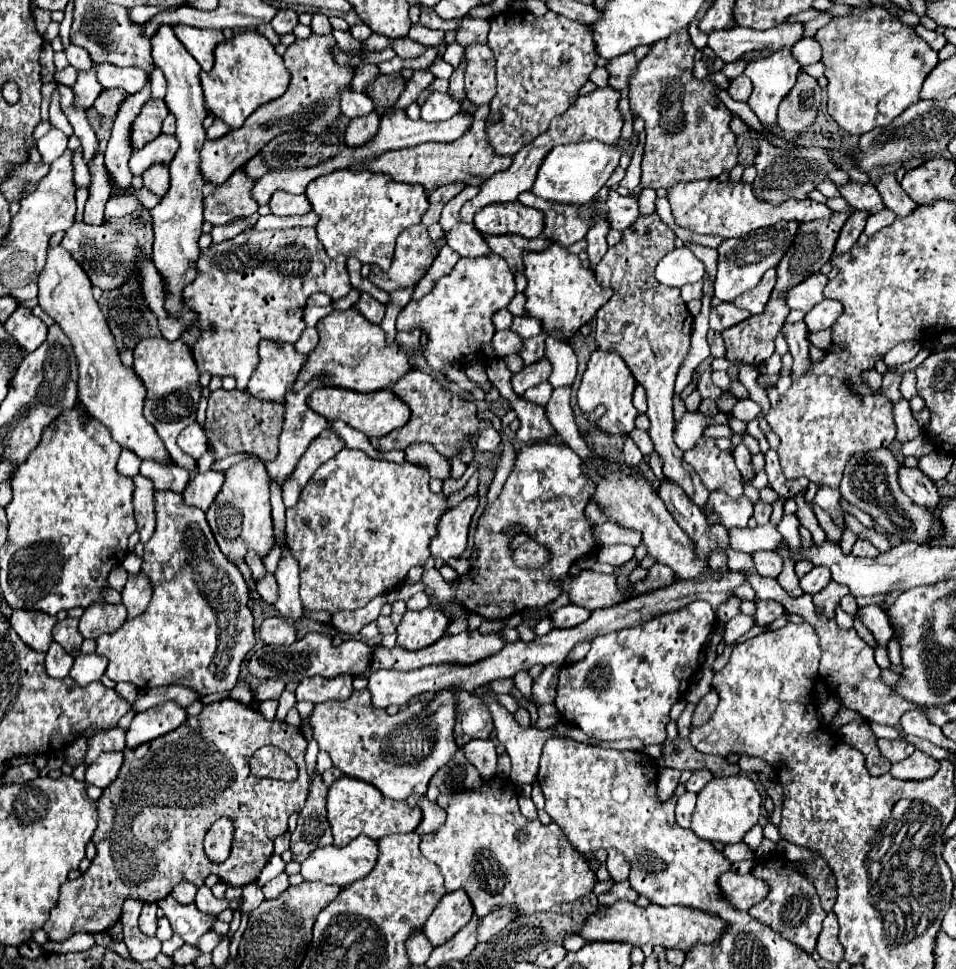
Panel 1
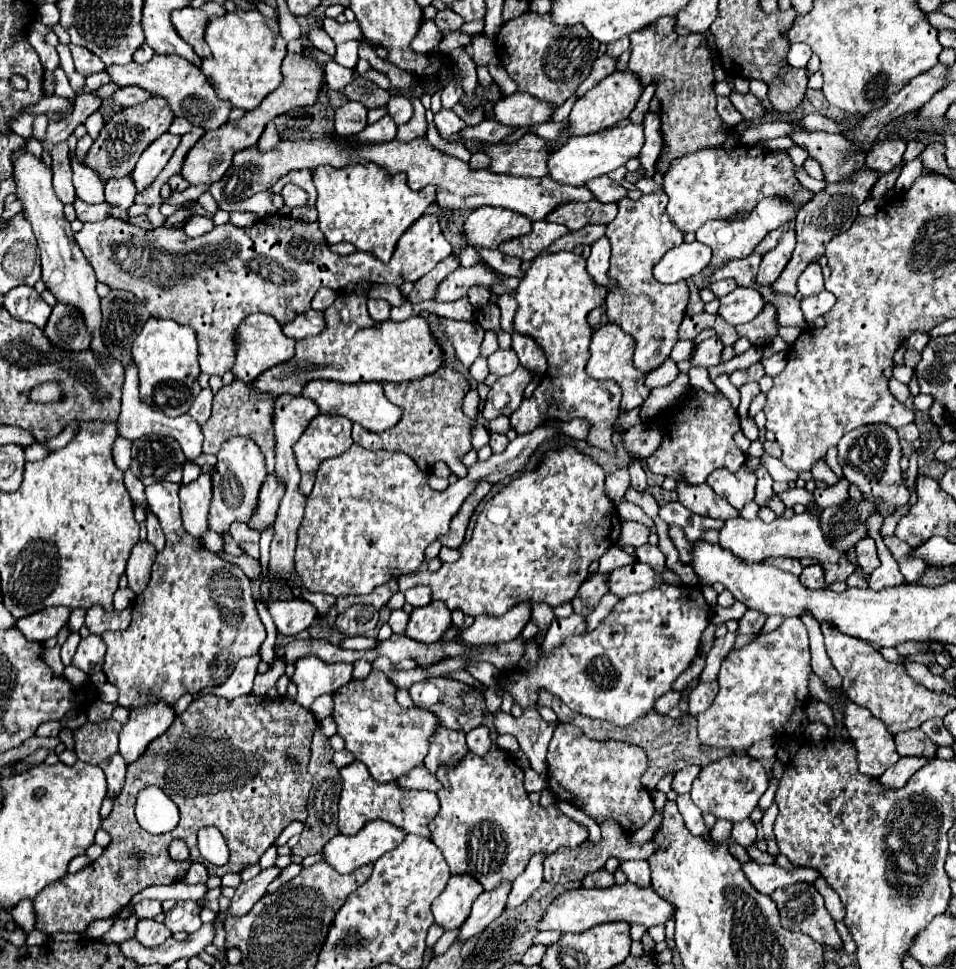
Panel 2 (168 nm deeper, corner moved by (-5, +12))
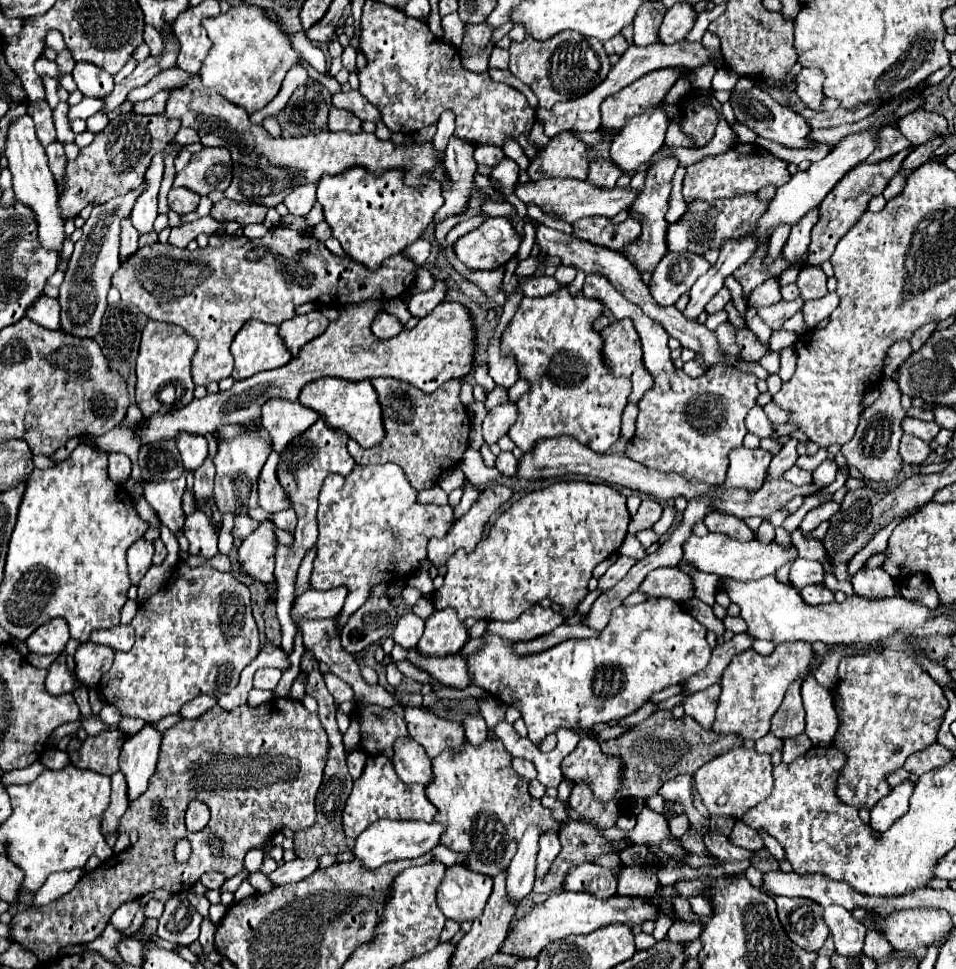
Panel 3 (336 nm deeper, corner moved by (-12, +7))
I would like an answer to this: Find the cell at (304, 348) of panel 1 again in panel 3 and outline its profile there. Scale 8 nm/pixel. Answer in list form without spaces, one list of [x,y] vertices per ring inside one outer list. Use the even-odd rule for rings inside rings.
[[[311,311],[305,315],[295,315],[293,319],[285,321],[279,325],[279,337],[283,339],[283,343],[287,345],[291,357],[295,359],[301,351],[301,347],[305,343],[309,343],[311,339],[319,337],[325,329],[327,329],[329,321],[321,315],[321,311]]]

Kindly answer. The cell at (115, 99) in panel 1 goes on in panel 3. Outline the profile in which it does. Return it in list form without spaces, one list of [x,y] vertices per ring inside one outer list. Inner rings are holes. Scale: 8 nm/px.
[[[159,91],[159,93],[153,95],[151,99],[137,103],[133,111],[139,113],[139,115],[159,115],[159,113],[163,113],[163,109],[165,109],[167,97],[169,97],[169,91]]]

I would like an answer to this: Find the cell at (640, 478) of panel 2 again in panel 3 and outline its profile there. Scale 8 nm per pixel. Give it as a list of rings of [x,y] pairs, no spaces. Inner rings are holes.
[[[643,499],[639,511],[633,515],[633,519],[629,523],[629,531],[627,533],[629,535],[635,535],[641,529],[653,527],[661,519],[661,511],[663,509],[661,509],[661,505],[655,499]]]

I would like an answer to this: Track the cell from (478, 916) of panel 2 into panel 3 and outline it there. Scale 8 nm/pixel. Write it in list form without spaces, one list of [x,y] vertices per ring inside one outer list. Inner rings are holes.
[[[529,825],[523,833],[523,839],[517,845],[517,853],[511,859],[507,869],[507,893],[509,899],[521,901],[533,889],[535,881],[535,859],[539,853],[539,827]]]

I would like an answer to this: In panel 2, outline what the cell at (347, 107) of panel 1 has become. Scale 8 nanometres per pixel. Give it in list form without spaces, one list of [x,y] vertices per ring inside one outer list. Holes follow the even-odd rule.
[[[328,62],[326,68],[326,84],[332,88],[332,90],[344,90],[352,80],[354,80],[354,70],[352,68],[344,68],[336,62]]]

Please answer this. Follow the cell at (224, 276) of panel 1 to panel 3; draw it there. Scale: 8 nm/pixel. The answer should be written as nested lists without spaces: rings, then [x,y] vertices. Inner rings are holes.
[[[275,227],[275,235],[271,229],[263,239],[257,239],[257,243],[245,237],[225,241],[213,235],[205,249],[197,249],[193,253],[189,249],[177,249],[169,243],[167,245],[155,243],[143,247],[133,257],[129,257],[127,263],[123,263],[121,269],[113,275],[113,287],[121,293],[123,301],[137,305],[149,319],[181,325],[191,337],[197,339],[197,351],[191,367],[193,381],[195,385],[207,385],[211,381],[221,381],[231,375],[233,357],[229,345],[245,321],[259,319],[263,323],[281,325],[283,321],[291,319],[293,309],[303,303],[325,303],[331,307],[343,307],[367,299],[383,301],[393,299],[411,287],[417,269],[419,267],[415,267],[407,257],[395,255],[387,257],[387,261],[383,261],[383,265],[377,271],[369,271],[367,267],[355,263],[347,255],[345,257],[333,255],[313,235],[303,235],[293,229]]]

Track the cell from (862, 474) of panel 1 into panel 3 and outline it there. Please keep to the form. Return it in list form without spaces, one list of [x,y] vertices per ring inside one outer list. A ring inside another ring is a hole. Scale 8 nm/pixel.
[[[883,379],[879,399],[863,411],[855,437],[841,447],[841,453],[845,455],[849,465],[857,467],[865,479],[883,483],[883,485],[893,485],[897,481],[897,475],[903,463],[899,457],[899,439],[903,435],[901,423],[905,417],[907,417],[907,411],[901,407],[901,393],[897,389],[895,379]]]

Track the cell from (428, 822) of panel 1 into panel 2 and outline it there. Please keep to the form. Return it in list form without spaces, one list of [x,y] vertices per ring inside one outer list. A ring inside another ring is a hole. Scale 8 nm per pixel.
[[[418,766],[418,768],[410,770],[406,776],[402,776],[398,780],[398,784],[400,786],[408,786],[410,790],[432,790],[432,792],[438,792],[442,788],[442,784],[436,780],[436,776],[426,772],[424,766]]]

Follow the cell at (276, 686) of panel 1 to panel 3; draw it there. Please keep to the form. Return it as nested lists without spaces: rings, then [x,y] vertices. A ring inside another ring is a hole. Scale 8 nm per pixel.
[[[253,689],[249,693],[249,699],[247,699],[247,705],[249,707],[259,707],[263,703],[269,703],[273,699],[273,691],[261,691],[261,689]]]

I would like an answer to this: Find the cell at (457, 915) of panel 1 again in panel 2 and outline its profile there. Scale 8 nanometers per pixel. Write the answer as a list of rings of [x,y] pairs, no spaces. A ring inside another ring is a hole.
[[[456,874],[450,878],[444,892],[434,900],[432,914],[438,926],[444,930],[456,930],[468,918],[468,912],[484,888],[468,874]]]

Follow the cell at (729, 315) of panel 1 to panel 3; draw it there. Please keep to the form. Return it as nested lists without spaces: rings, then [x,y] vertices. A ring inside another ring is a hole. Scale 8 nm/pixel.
[[[797,297],[795,301],[779,301],[779,305],[771,305],[771,307],[761,307],[759,315],[761,319],[771,327],[771,329],[781,329],[781,325],[793,317],[797,311],[801,311],[803,307],[803,299]]]

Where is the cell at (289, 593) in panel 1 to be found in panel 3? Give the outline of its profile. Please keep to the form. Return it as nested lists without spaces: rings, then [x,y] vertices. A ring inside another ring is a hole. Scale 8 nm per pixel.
[[[271,399],[267,401],[267,405],[263,405],[261,411],[263,411],[261,415],[263,427],[269,431],[273,449],[277,453],[281,453],[293,437],[303,433],[319,419],[319,413],[301,405],[299,401]]]

